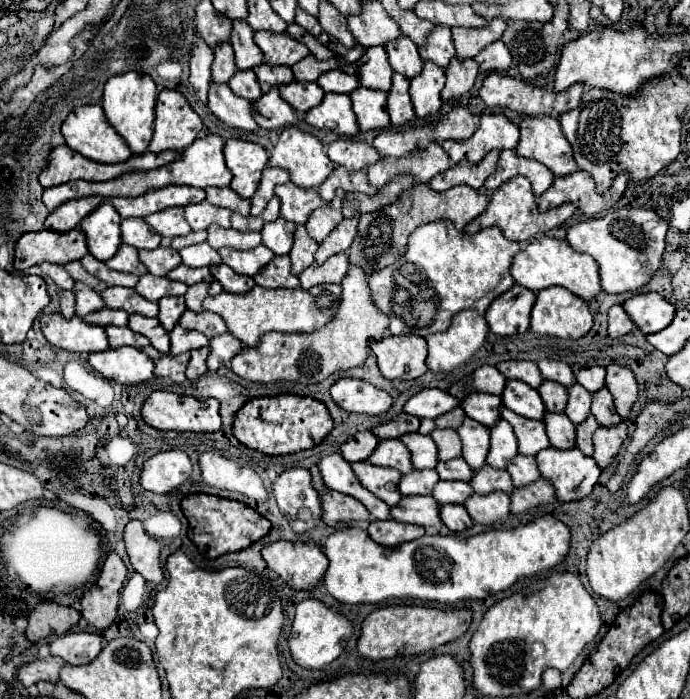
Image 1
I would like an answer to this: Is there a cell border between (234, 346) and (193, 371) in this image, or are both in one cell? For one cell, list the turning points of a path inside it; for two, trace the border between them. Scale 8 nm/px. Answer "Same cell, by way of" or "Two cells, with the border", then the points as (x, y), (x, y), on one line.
Two cells, with the border (207, 370), (207, 360), (210, 352), (209, 346)

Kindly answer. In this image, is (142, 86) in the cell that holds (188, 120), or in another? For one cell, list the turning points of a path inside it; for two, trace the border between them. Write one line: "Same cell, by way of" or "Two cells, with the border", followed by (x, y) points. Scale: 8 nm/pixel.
Two cells, with the border (148, 151), (148, 147), (150, 146), (153, 137), (153, 126), (155, 123), (155, 108), (156, 101), (158, 98), (158, 92)

